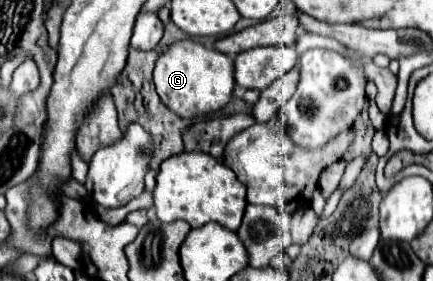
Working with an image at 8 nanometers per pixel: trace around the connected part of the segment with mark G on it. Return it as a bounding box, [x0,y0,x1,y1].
[153,40,235,118]

